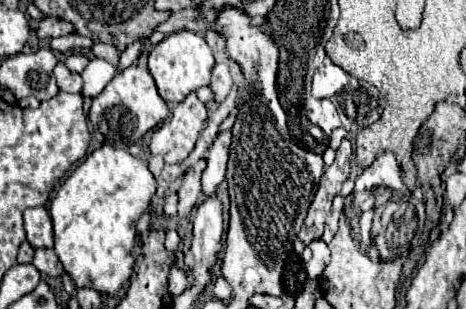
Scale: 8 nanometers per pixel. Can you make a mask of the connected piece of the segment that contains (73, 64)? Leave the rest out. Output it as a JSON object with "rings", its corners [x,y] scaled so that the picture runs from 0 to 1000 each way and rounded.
{"rings":[[[146,178],[137,204],[142,204],[142,217],[146,217],[150,230],[159,230],[159,236],[176,236],[180,217],[189,210],[189,184],[185,184],[185,178]]]}

